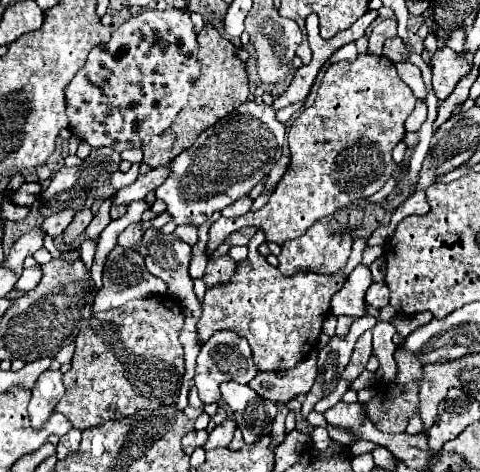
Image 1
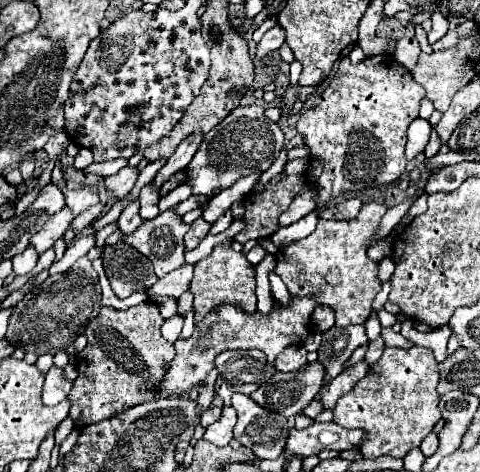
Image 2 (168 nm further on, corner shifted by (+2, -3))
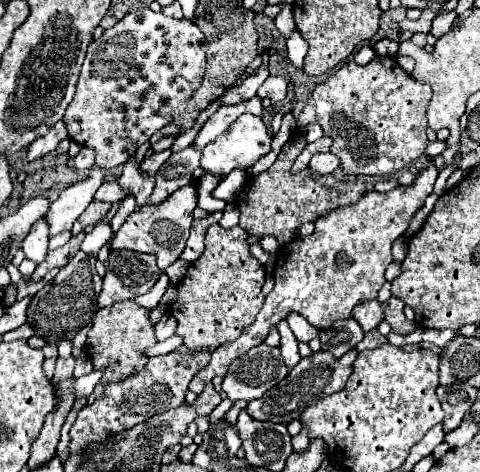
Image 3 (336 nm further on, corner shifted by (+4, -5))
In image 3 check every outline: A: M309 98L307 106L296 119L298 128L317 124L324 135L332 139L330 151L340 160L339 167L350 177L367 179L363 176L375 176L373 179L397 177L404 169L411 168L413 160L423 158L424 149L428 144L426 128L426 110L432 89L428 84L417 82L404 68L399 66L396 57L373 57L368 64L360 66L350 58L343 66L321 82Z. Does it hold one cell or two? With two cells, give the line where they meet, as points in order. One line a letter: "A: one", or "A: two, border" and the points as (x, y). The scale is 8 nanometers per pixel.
A: one

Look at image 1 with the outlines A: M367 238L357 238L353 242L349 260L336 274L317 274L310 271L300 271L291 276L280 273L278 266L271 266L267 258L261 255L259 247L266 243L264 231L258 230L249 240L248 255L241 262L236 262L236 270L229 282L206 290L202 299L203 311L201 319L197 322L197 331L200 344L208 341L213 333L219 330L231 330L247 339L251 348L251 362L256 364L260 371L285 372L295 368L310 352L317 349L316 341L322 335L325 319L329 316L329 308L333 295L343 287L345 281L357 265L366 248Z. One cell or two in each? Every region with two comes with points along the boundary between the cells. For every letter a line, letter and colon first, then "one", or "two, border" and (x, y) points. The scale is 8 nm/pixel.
A: one

